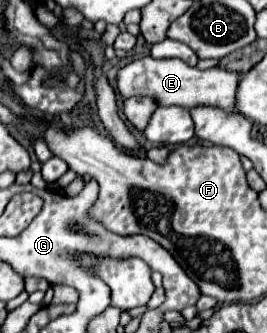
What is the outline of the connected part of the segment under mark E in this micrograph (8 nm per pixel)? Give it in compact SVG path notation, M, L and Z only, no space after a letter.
M144 56L122 66L116 74L116 82L118 92L124 100L132 96L148 96L158 106L172 106L172 104L182 108L216 106L222 110L232 110L232 98L236 94L240 74L232 74L222 68L198 70L182 60L156 60L152 56Z

